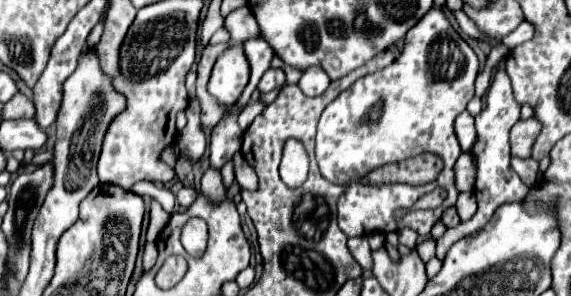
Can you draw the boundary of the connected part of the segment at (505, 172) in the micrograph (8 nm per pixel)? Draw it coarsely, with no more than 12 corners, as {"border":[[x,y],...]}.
{"border":[[498,69],[476,115],[478,211],[448,229],[436,257],[482,229],[528,187],[510,167],[508,133],[520,119],[512,83]]}

